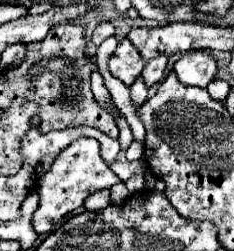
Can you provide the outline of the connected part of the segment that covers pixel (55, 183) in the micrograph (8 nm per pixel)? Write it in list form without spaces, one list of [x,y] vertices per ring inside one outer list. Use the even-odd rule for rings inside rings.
[[[81,137],[81,139],[73,141],[65,151],[61,151],[55,157],[51,169],[39,179],[37,193],[39,193],[41,201],[39,201],[39,209],[33,215],[33,227],[35,227],[35,231],[39,235],[51,233],[57,227],[57,223],[63,217],[67,217],[69,213],[77,211],[91,193],[95,193],[99,189],[111,189],[119,181],[121,179],[101,159],[101,155],[99,155],[99,141],[97,139]]]

